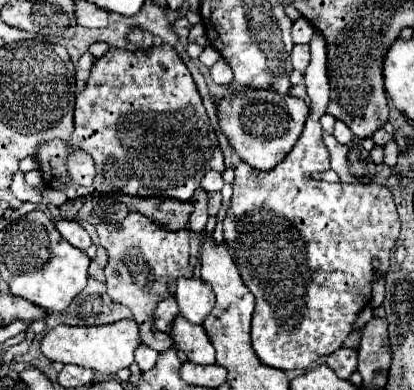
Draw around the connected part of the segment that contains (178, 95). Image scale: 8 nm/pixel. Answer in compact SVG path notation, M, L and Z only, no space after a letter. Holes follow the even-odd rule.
M169 43L153 45L149 51L113 47L97 59L87 87L77 93L75 129L69 141L43 143L37 161L45 185L63 191L69 199L117 191L189 201L207 171L225 171L223 153L195 81ZM71 149L83 149L93 157L95 179L89 187L69 179L67 157Z

